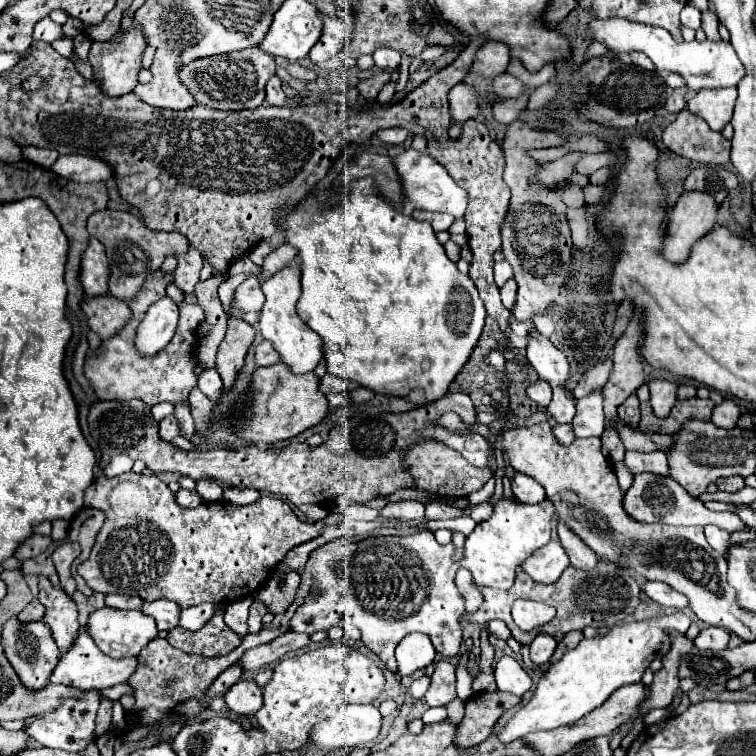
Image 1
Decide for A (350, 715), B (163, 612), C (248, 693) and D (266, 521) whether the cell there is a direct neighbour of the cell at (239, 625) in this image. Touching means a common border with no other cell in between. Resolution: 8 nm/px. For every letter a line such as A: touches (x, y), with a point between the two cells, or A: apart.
A: apart
B: apart
C: apart
D: touches (239, 599)

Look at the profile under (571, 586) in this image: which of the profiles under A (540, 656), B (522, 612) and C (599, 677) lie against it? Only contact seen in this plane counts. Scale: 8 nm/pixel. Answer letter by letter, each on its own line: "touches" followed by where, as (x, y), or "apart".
A: touches (546, 634)
B: touches (533, 601)
C: touches (619, 623)

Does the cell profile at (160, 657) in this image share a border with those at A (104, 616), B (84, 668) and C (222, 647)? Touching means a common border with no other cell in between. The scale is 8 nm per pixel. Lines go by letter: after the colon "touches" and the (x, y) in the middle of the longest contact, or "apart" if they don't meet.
A: touches (146, 645)
B: touches (133, 672)
C: touches (201, 654)

